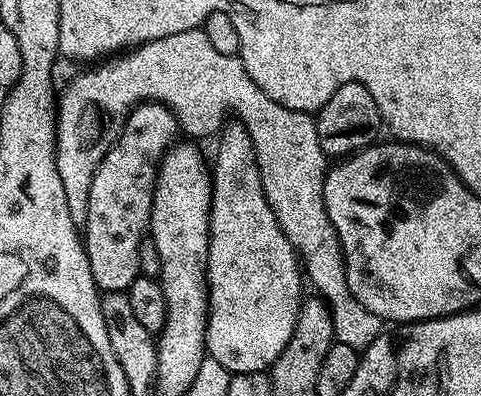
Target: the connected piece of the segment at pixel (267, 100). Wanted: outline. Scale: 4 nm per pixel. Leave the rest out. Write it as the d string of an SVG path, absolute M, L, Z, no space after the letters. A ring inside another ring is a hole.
M204 29L143 43L102 63L105 63L102 67L93 67L75 76L69 88L59 95L57 168L74 225L78 229L87 225L95 169L99 169L103 157L121 136L127 117L138 103L162 103L177 116L178 128L197 141L208 135L216 136L227 122L225 114L234 111L257 150L265 196L287 241L291 241L301 260L304 278L329 306L334 340L351 345L359 353L373 344L381 335L383 321L363 309L363 305L355 301L351 285L347 285L339 233L335 233L335 225L331 217L327 217L327 205L323 201L327 156L319 145L316 118L310 112L292 111L271 101L271 97L251 81L240 58L216 51L211 41L207 41Z

